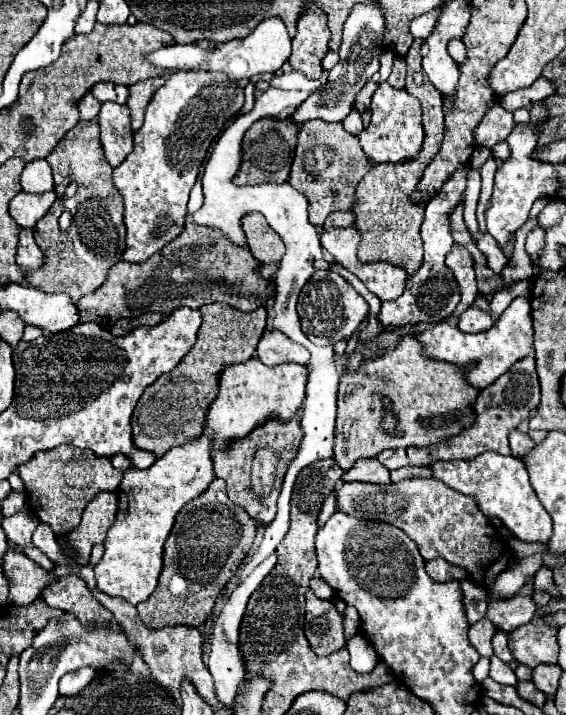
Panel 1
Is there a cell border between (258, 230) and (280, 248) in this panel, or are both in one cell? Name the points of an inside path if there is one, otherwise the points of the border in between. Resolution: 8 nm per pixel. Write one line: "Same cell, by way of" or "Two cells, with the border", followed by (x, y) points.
Same cell, by way of (277, 248)

